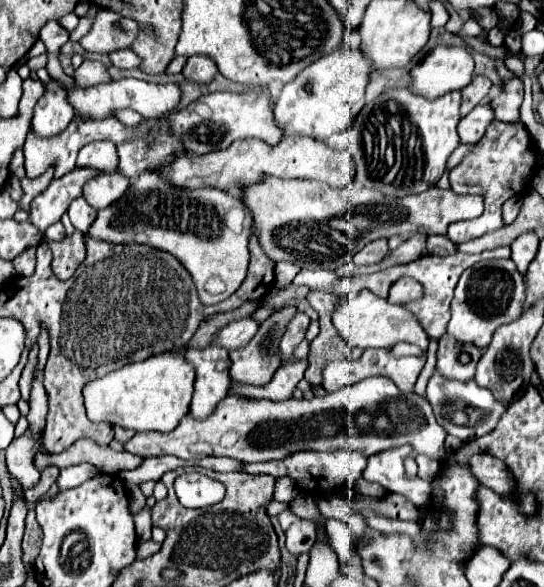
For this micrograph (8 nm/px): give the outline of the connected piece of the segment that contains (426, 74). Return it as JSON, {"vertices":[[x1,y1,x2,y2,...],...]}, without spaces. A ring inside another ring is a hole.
{"vertices":[[435,47,411,69,409,85,415,95,439,99,449,91,459,91,473,79,473,59,461,47]]}

